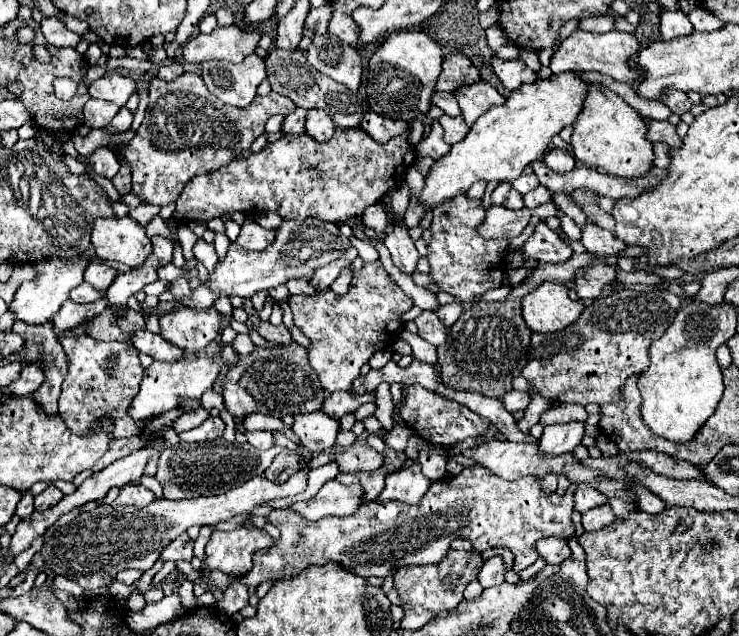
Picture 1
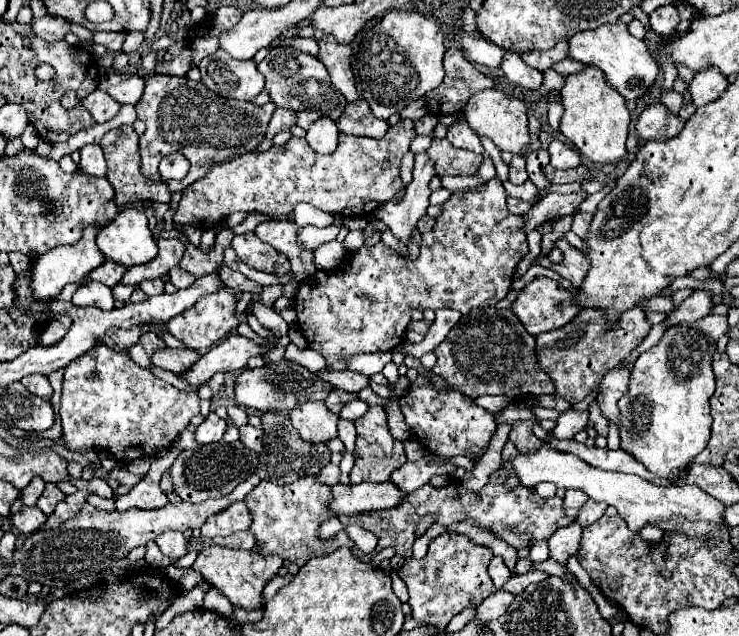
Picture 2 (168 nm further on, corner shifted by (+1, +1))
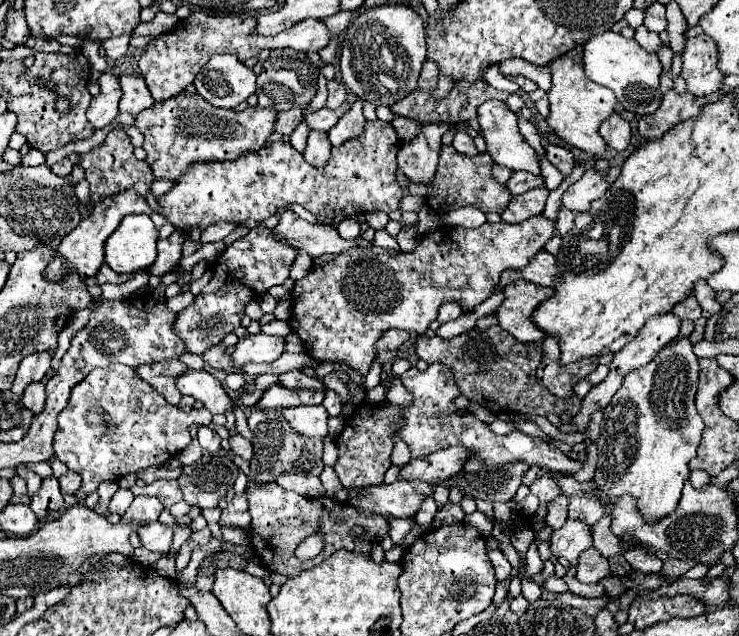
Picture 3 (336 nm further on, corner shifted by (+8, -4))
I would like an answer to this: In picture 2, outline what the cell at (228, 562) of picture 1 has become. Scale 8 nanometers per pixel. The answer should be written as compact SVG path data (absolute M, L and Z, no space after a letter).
M211 545L199 553L191 569L199 571L211 583L211 587L219 589L231 601L231 605L251 611L261 607L261 591L265 583L279 571L281 565L283 559L279 555L263 555L257 549L231 549L231 547Z

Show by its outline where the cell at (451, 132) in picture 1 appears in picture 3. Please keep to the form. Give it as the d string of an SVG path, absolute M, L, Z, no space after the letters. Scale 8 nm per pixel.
M458 132L456 138L454 138L454 142L452 142L452 146L454 146L460 154L464 154L464 156L476 156L476 154L478 154L472 138L470 138L466 132Z

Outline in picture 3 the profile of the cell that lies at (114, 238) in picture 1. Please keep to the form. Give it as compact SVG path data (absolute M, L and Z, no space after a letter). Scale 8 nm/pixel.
M126 216L106 240L106 262L118 274L150 268L156 260L156 240L158 230L150 216Z

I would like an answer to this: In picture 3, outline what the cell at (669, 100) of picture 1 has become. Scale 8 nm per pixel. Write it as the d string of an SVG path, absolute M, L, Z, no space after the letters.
M644 26L636 28L636 36L634 36L634 38L636 38L636 42L638 42L642 48L646 48L648 52L658 52L658 48L662 46L662 40L658 38L658 34L646 30Z

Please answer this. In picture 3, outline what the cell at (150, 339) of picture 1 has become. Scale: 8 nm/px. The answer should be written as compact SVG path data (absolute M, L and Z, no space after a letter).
M188 370L184 376L178 378L176 386L182 394L188 394L188 396L194 396L196 400L200 400L210 414L226 414L226 412L234 410L232 408L234 404L228 398L228 394L224 392L220 380L206 370L202 370L202 372Z

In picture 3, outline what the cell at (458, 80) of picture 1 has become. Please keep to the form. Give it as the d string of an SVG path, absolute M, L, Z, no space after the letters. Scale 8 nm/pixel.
M430 60L424 62L422 66L422 74L420 74L420 80L418 80L418 90L414 90L414 94L408 94L406 98L402 98L400 102L396 102L394 106L390 106L390 110L396 114L396 116L404 116L404 118L410 118L410 120L416 120L420 124L426 124L426 122L446 122L450 126L454 124L460 124L460 122L470 122L470 120L476 120L476 110L482 102L486 100L502 100L506 102L508 94L506 92L500 92L496 88L492 88L488 82L458 82L456 88L450 92L448 98L444 98L442 102L436 102L432 98L432 90L436 88L438 84L438 66Z

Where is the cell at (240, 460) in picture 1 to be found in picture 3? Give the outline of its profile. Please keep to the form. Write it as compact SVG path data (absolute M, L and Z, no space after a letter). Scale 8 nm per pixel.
M202 456L196 464L184 466L178 478L184 500L198 508L216 508L238 476L236 464L226 456Z

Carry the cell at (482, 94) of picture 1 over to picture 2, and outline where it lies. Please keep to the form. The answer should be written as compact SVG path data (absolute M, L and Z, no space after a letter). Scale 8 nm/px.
M483 89L481 93L475 93L469 99L469 105L465 105L463 115L473 131L489 137L501 151L511 151L515 155L521 155L521 149L531 141L529 131L527 131L527 107L525 107L525 103L521 99L507 97L497 89Z

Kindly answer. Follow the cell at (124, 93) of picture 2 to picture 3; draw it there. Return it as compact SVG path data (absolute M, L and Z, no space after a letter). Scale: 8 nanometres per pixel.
M120 76L122 82L122 98L120 98L120 112L138 114L154 104L154 98L150 96L150 90L146 82L142 82L142 76Z

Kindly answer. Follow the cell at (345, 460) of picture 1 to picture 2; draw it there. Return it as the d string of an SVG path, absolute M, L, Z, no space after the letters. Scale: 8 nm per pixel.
M329 463L319 471L319 481L327 483L327 485L335 485L339 481L339 477L341 477L341 469L335 463Z

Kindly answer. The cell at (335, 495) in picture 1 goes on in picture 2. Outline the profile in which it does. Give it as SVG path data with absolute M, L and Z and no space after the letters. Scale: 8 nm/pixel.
M337 483L331 487L333 501L329 503L329 511L333 515L355 515L379 509L391 509L401 503L405 497L395 485L387 483L359 483L359 485L343 485Z

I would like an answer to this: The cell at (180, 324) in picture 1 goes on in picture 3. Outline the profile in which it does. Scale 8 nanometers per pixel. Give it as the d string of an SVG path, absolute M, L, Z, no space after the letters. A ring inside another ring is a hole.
M260 226L250 230L242 240L230 244L214 262L212 262L212 280L196 296L196 300L180 312L174 328L180 338L186 342L188 352L202 354L210 346L216 346L228 336L234 328L240 326L244 308L250 300L260 298L272 286L284 284L290 274L290 266L296 258L294 246L278 238L272 228ZM246 288L246 290L244 290Z

